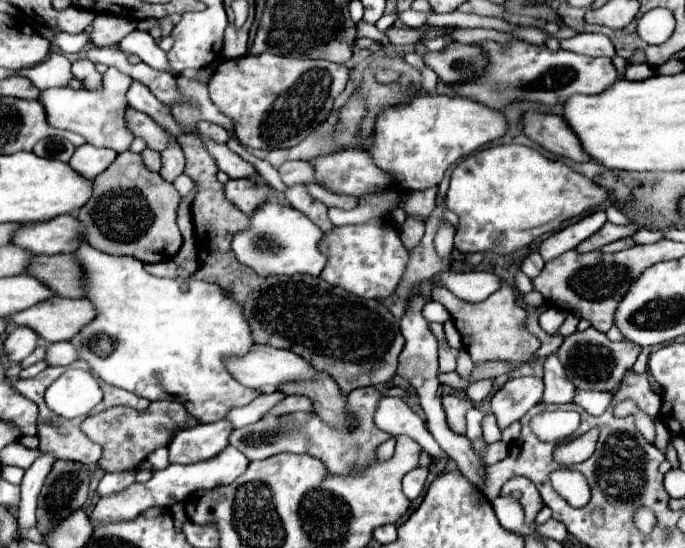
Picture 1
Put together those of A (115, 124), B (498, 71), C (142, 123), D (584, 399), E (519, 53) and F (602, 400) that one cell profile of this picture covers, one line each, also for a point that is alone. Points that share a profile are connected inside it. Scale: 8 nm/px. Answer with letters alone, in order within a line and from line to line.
A
B E
C
D F

